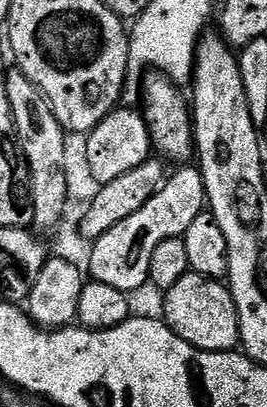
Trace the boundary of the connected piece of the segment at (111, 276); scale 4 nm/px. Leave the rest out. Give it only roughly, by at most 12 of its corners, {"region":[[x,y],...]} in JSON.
{"region":[[186,164],[89,247],[89,277],[123,292],[150,281],[152,252],[207,209]]}

